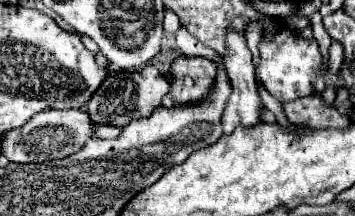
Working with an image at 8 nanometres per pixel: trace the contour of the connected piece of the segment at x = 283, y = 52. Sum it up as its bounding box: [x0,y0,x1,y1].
[256,28,322,102]

